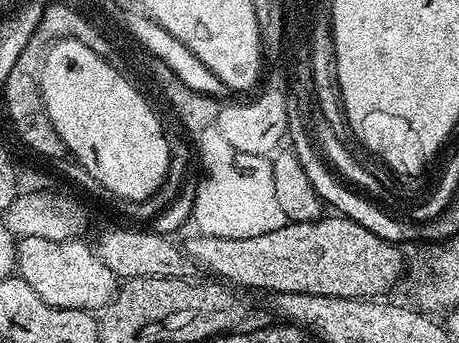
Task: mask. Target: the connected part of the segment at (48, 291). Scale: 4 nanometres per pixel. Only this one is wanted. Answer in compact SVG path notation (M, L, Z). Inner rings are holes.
M23 237L16 245L16 272L46 302L55 308L77 308L83 312L108 305L118 291L118 277L102 262L93 245L83 239L51 240Z

